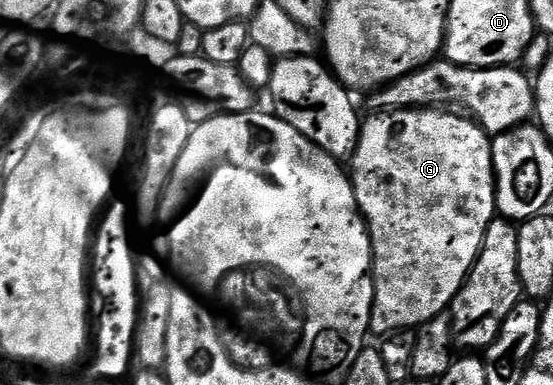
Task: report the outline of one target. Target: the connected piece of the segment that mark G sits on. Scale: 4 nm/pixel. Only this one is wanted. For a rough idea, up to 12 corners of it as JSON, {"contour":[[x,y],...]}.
{"contour":[[450,109],[379,110],[352,160],[371,332],[470,276],[494,145]]}

